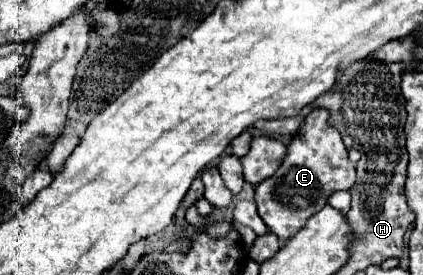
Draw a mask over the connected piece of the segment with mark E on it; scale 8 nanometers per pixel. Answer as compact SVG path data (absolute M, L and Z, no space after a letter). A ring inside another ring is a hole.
M313 108L303 120L299 132L287 144L287 156L283 158L279 170L255 186L255 202L259 216L279 238L297 234L311 214L319 212L327 198L337 190L349 190L355 184L355 166L347 158L347 148L343 146L341 134L329 124L327 108ZM307 126L327 126L323 132L305 130Z

